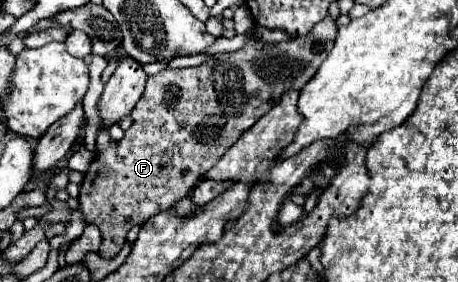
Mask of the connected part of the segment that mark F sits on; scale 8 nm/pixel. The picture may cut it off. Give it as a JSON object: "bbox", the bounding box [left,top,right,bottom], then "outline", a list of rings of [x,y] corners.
{"bbox":[78,17,336,257],"outline":[[[326,17],[306,37],[282,41],[276,45],[260,43],[256,31],[248,31],[246,37],[248,39],[242,49],[216,53],[198,67],[164,69],[156,75],[150,75],[146,81],[146,91],[132,111],[134,123],[122,141],[110,141],[108,129],[98,131],[98,153],[88,173],[84,175],[78,201],[86,223],[98,225],[102,233],[102,247],[98,251],[100,257],[116,257],[126,243],[128,231],[134,225],[144,223],[162,209],[170,209],[176,201],[188,197],[188,191],[198,183],[200,175],[206,173],[240,139],[244,131],[248,131],[264,113],[268,113],[284,93],[292,89],[300,91],[314,77],[320,63],[330,53],[336,39],[336,23]]]}

